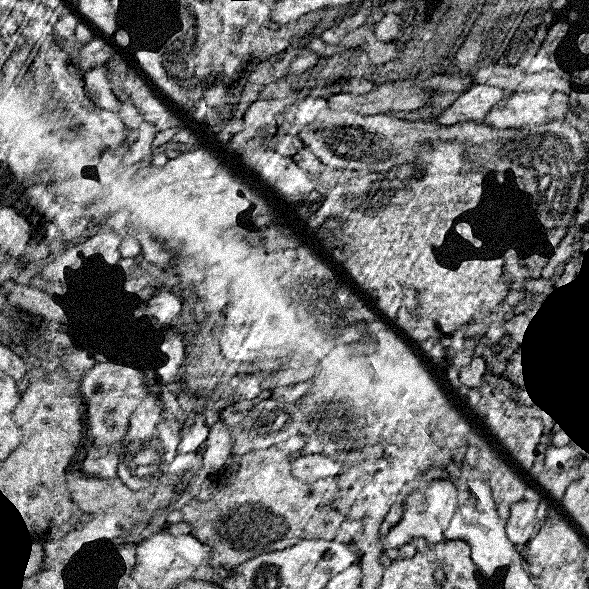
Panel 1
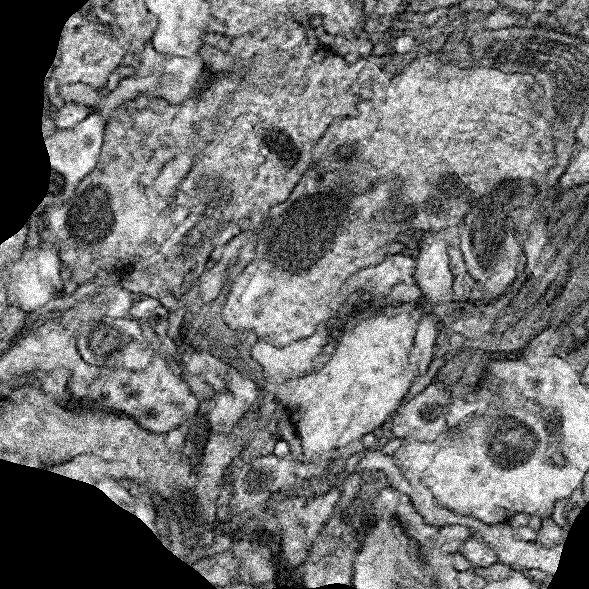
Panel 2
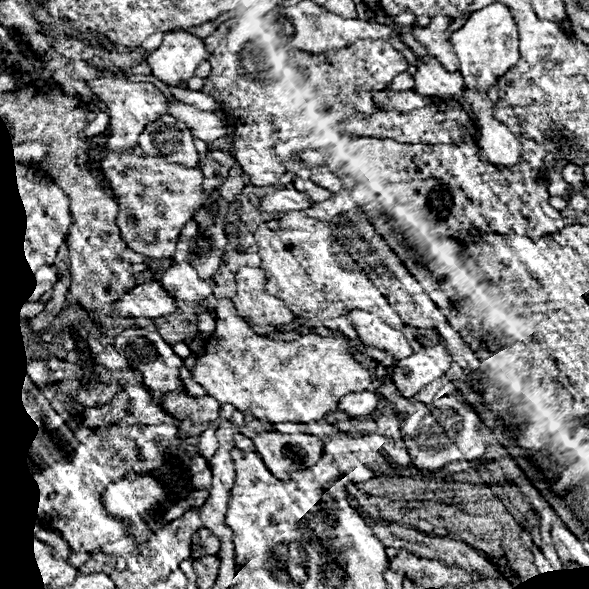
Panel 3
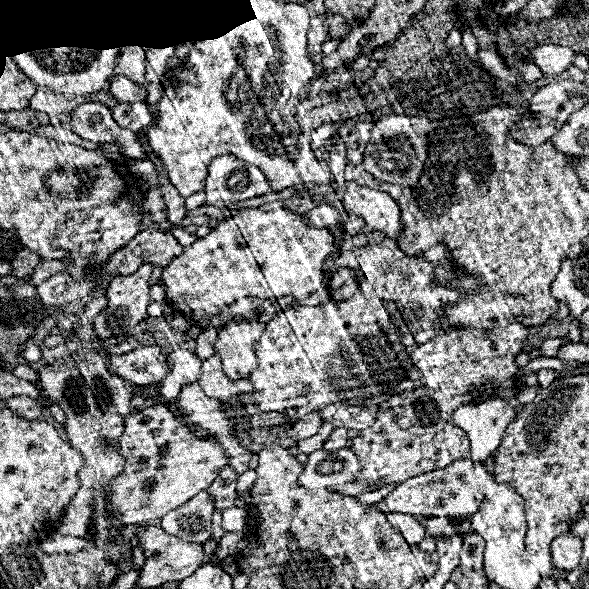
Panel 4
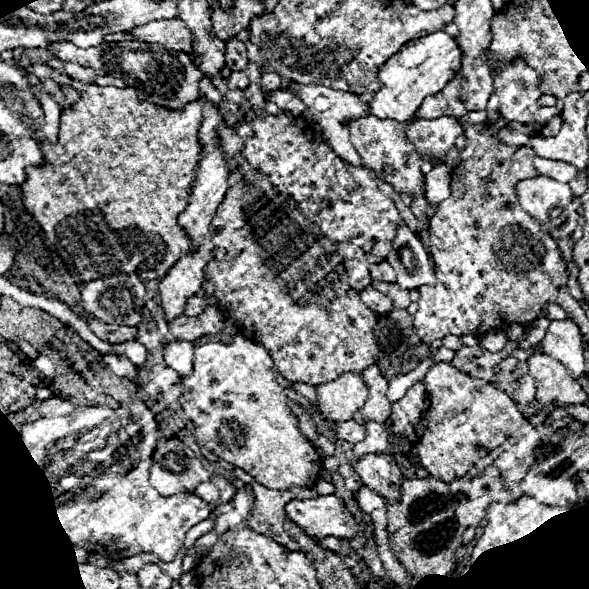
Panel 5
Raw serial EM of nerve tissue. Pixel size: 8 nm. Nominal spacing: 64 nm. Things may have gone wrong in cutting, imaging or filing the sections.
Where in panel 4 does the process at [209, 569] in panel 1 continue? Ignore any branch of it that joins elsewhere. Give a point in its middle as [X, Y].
[211, 585]

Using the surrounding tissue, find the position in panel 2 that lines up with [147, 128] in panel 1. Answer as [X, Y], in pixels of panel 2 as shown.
[393, 464]

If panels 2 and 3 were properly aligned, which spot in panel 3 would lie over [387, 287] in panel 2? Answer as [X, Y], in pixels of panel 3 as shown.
[372, 345]

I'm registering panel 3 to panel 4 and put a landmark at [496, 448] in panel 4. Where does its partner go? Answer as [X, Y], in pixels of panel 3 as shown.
[505, 120]

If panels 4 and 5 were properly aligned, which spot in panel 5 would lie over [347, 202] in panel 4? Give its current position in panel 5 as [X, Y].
[182, 323]

